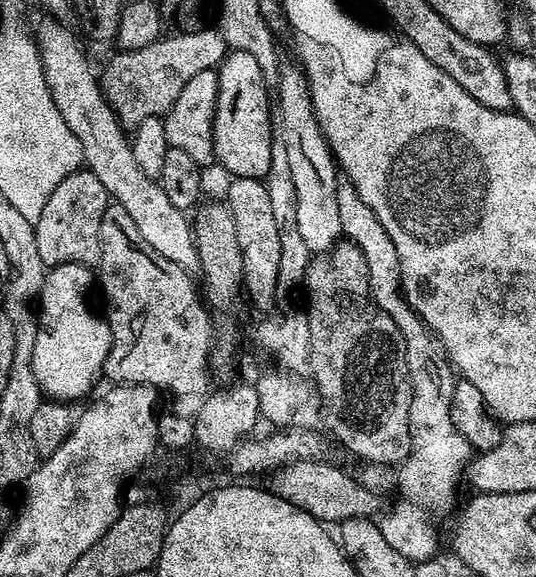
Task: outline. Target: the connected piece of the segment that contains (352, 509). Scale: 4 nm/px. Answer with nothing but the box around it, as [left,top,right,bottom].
[267,458,382,524]

